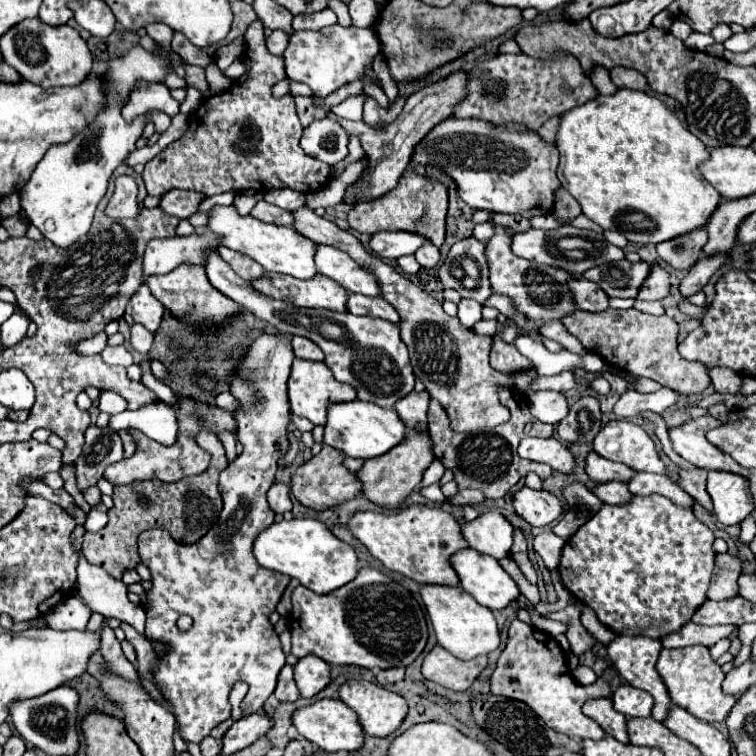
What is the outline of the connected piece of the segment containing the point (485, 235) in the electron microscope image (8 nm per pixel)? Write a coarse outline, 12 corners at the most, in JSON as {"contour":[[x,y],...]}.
{"contour":[[489,221],[475,225],[473,237],[477,241],[487,241],[493,233]]}

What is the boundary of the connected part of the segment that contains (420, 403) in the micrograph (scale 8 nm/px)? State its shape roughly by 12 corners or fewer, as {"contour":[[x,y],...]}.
{"contour":[[429,393],[403,397],[395,411],[407,429],[427,431]]}

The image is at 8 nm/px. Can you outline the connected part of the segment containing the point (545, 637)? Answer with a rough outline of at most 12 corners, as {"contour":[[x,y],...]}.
{"contour":[[519,619],[491,693],[527,703],[557,733],[605,737],[581,711],[611,697],[573,679],[549,633]]}

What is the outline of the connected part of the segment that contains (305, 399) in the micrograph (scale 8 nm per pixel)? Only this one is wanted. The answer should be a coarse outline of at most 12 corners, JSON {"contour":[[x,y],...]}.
{"contour":[[325,363],[291,365],[291,411],[325,427],[327,407],[355,401]]}

